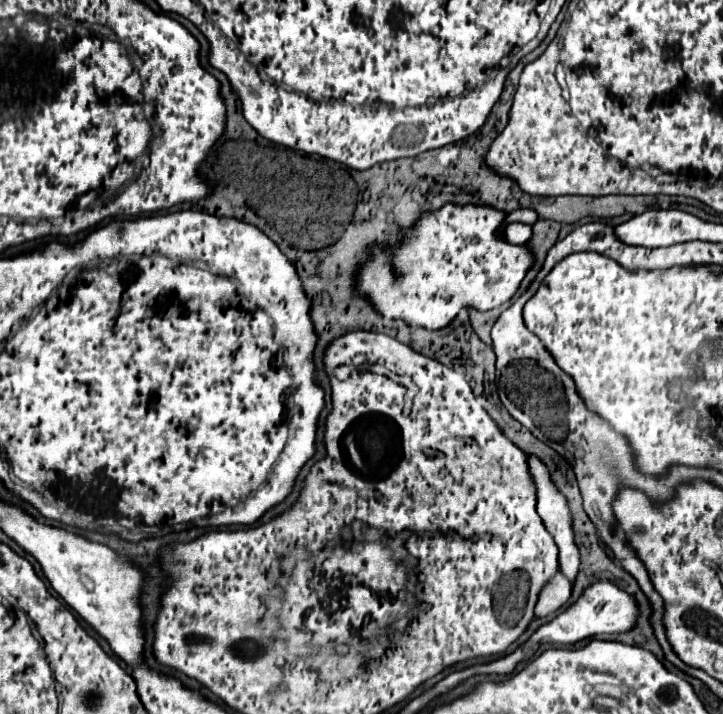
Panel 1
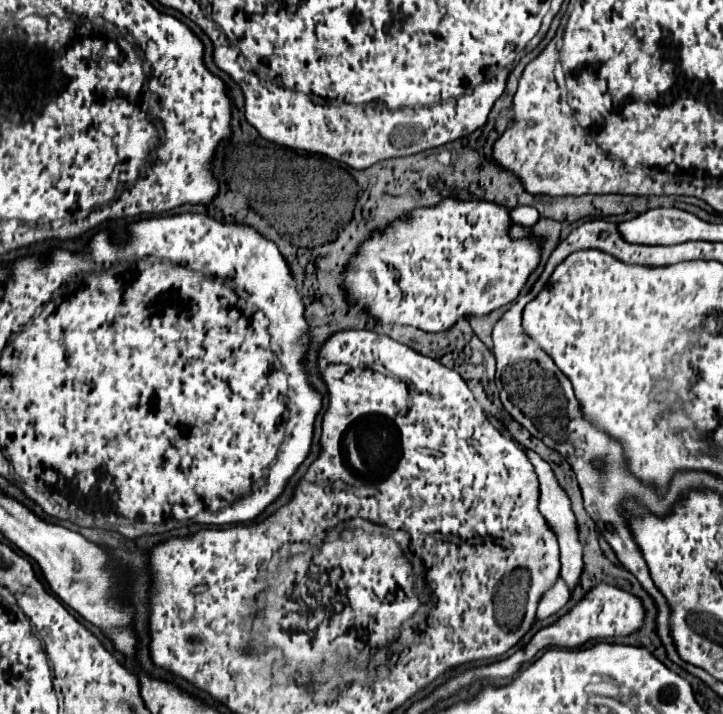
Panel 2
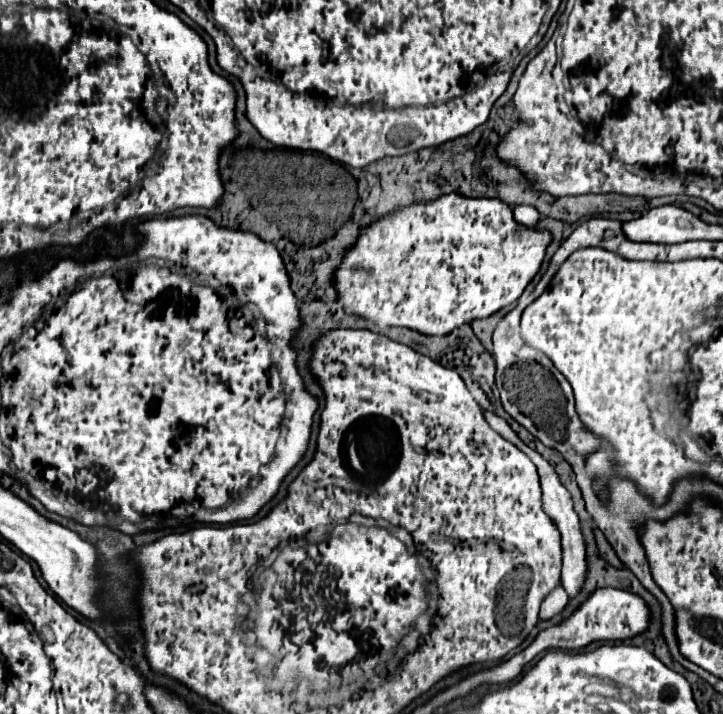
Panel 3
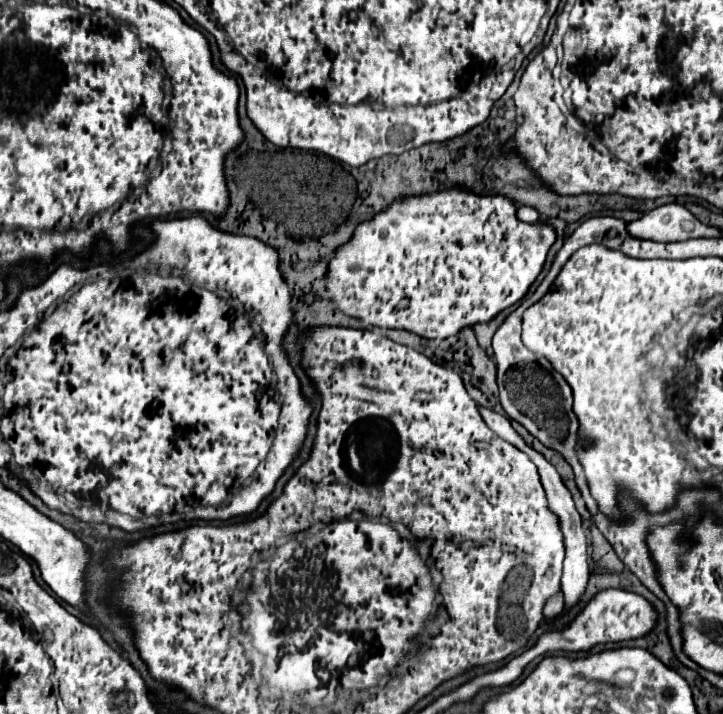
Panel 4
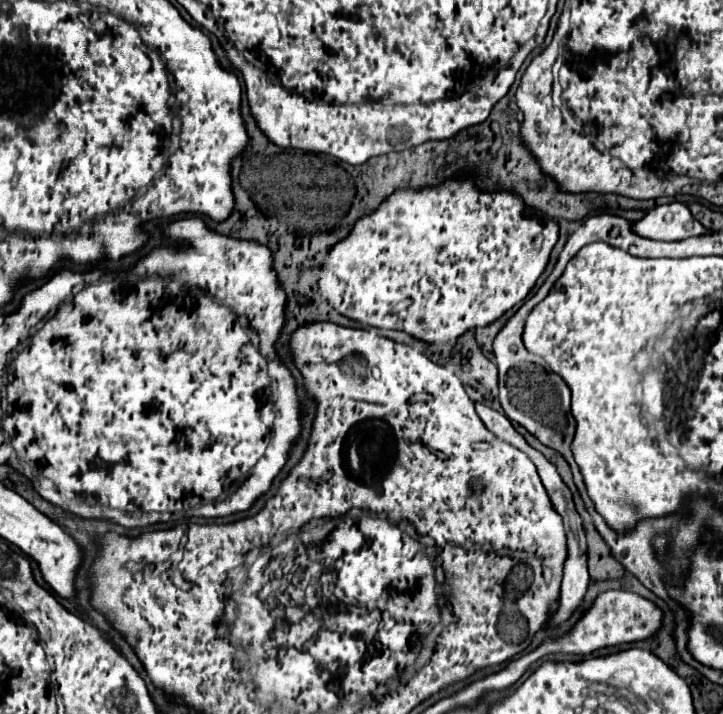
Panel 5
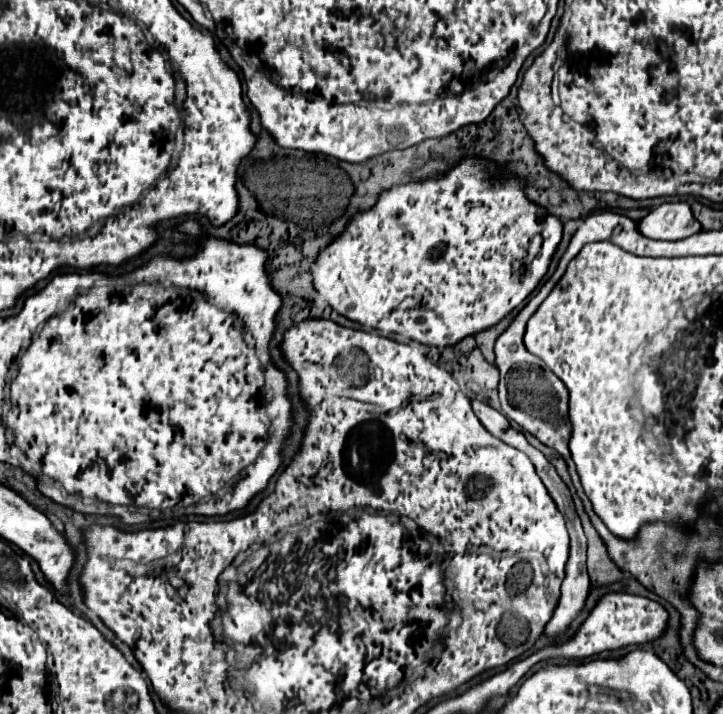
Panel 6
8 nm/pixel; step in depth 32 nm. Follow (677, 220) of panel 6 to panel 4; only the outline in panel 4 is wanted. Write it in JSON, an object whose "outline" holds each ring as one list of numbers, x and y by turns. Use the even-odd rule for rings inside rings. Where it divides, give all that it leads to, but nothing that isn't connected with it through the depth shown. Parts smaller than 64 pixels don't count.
{"outline":[[666,204,628,224,628,232,642,240,680,242,694,236,694,216,682,204]]}

